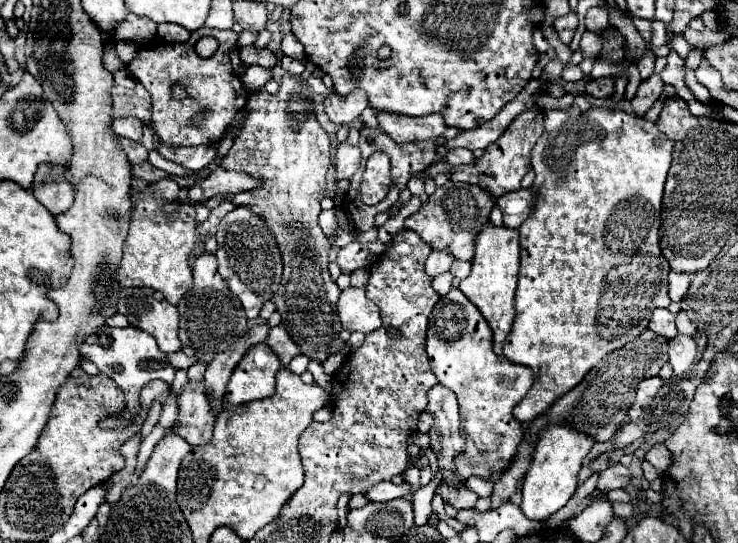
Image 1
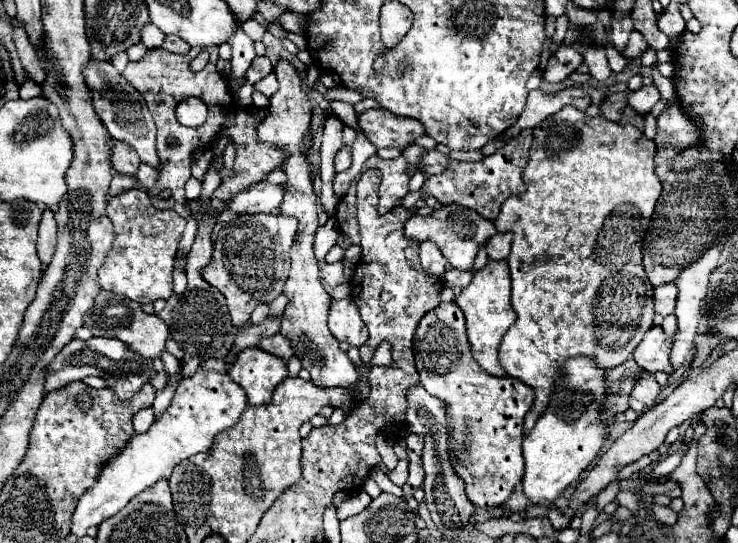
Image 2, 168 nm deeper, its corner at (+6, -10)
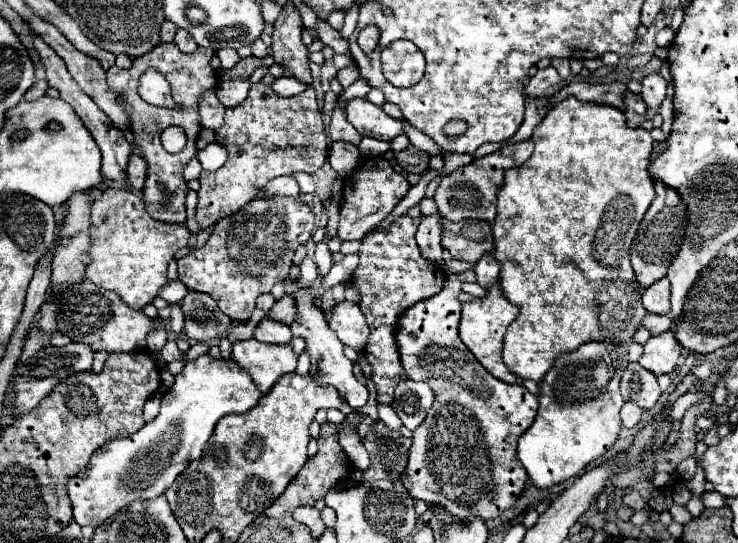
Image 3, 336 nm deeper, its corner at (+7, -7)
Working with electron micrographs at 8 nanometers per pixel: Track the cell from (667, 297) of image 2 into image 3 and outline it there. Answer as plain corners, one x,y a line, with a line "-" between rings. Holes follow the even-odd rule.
662,278
648,286
642,294
642,304
652,314
670,314
670,282

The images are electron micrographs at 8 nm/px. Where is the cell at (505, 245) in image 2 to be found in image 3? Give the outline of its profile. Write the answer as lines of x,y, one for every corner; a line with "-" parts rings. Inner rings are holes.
490,252
490,254
484,254
484,256
478,260
474,272
476,272
476,282
478,282
482,288
488,288
488,286
492,286
492,284
498,280
500,262
494,258
492,252

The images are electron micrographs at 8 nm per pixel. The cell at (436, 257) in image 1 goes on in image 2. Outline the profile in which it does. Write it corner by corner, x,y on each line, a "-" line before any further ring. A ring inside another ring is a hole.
429,241
419,243
419,257
421,257
421,267
425,269
427,275
441,277
445,273
447,259
443,257
443,253
435,243
429,243

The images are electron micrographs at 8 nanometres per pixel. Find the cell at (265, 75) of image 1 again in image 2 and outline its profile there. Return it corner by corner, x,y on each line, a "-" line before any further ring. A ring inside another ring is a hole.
271,73
271,75
267,75
265,79
261,79
259,83
255,83
253,85
257,91
261,91
265,97
271,97
277,89
279,89
279,83
277,83
277,77
275,77
275,73

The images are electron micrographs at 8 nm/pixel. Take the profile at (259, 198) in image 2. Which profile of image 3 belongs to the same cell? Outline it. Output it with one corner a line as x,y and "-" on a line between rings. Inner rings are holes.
282,176
282,178
274,178
264,186
264,196
272,198
272,196
298,196
300,188
298,182
290,176

